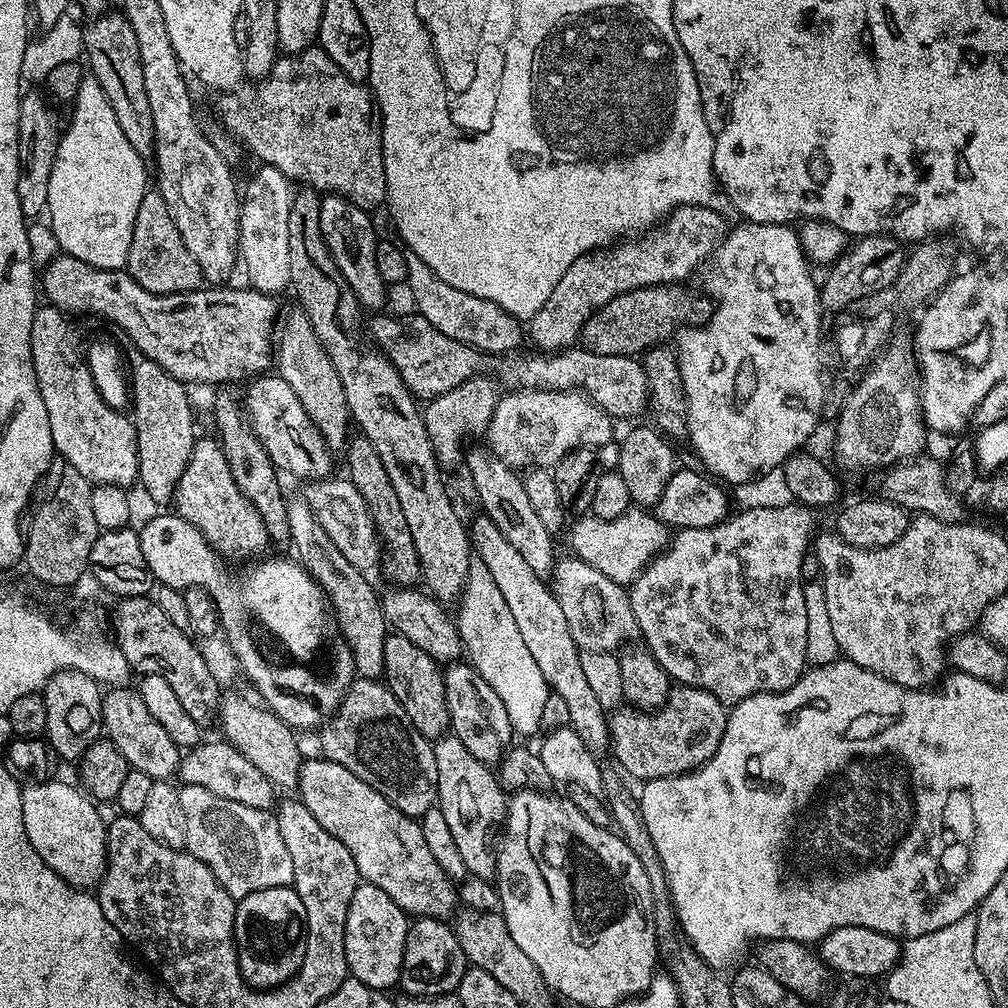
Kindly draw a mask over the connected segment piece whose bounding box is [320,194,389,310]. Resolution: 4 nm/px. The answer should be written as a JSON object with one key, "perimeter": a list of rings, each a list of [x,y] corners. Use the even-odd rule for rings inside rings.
{"perimeter":[[[325,195],[320,202],[320,225],[325,246],[330,250],[342,278],[354,290],[356,301],[361,309],[385,307],[389,285],[385,284],[382,274],[378,274],[376,261],[377,233],[372,233],[372,220],[365,209],[354,206],[344,196]]]}

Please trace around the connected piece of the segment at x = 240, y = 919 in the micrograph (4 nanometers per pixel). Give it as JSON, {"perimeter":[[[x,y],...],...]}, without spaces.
{"perimeter":[[[295,887],[271,888],[270,890],[254,890],[254,894],[246,894],[236,901],[234,914],[234,930],[236,939],[236,957],[244,981],[252,988],[271,990],[280,987],[285,981],[292,980],[304,964],[306,954],[306,900],[295,892]]]}

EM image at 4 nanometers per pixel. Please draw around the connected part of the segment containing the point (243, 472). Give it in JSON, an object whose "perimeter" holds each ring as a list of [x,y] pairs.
{"perimeter":[[[220,392],[216,396],[216,428],[220,431],[218,442],[234,474],[234,482],[238,482],[238,490],[247,500],[251,500],[266,527],[270,524],[284,524],[286,496],[280,493],[281,477],[278,475],[278,469],[273,464],[270,454],[266,454],[259,438],[253,434],[245,409],[241,401],[240,404],[236,401],[236,396],[232,392]]]}

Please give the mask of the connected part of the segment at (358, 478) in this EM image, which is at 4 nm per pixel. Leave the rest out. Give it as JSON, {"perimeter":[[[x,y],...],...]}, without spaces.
{"perimeter":[[[356,434],[351,437],[350,451],[347,453],[347,456],[347,479],[352,481],[352,485],[356,487],[358,494],[362,494],[362,502],[366,502],[368,513],[372,515],[372,520],[376,523],[376,535],[380,537],[382,569],[384,568],[385,578],[393,580],[396,583],[393,585],[396,586],[419,585],[422,580],[422,573],[418,550],[414,546],[414,534],[410,534],[410,525],[406,522],[406,514],[402,510],[402,502],[398,502],[398,493],[394,490],[394,485],[390,483],[390,474],[386,474],[386,466],[382,466],[382,458],[378,458],[378,450],[374,450],[372,443],[363,434]]]}

